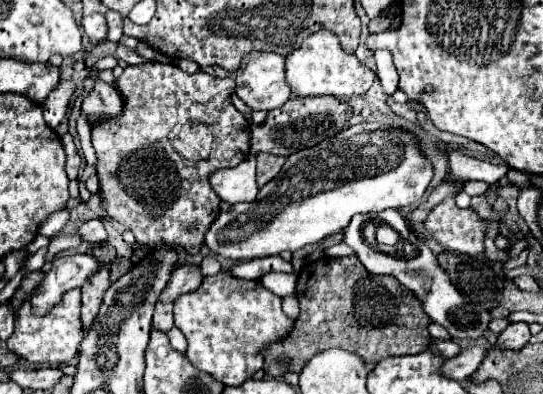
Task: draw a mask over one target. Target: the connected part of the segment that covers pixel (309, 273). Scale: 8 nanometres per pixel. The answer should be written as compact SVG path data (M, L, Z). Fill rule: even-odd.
M323 256L317 262L309 262L299 272L297 282L297 298L301 298L301 314L295 320L293 330L289 336L277 344L271 344L265 350L265 372L271 378L279 378L285 374L285 370L299 372L301 364L309 360L309 356L317 354L321 348L343 348L353 354L365 354L367 364L377 364L383 358L389 356L403 356L403 354L417 354L431 344L431 336L427 326L431 324L431 318L423 312L421 300L409 292L405 286L401 286L393 276L381 276L371 274L365 270L365 266L355 256ZM285 356L289 360L289 366L281 366L279 358Z

